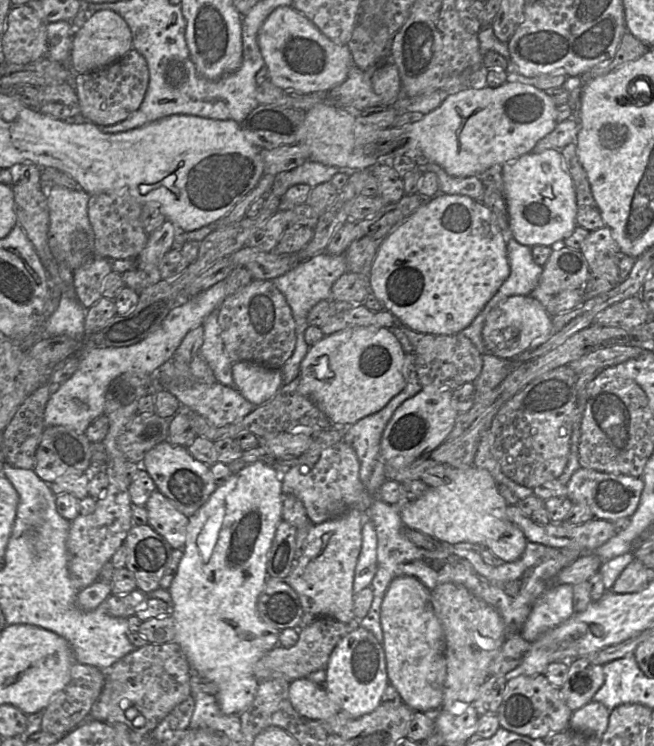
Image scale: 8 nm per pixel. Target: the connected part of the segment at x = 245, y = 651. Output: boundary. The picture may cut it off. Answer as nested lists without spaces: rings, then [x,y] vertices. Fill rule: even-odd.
[[[254,462],[232,473],[189,517],[184,554],[168,589],[175,628],[173,641],[181,647],[190,669],[217,685],[214,696],[225,715],[240,714],[251,705],[260,682],[254,676],[254,666],[278,644],[276,632],[261,620],[256,605],[267,578],[268,553],[282,521],[283,497],[280,474],[274,467]]]

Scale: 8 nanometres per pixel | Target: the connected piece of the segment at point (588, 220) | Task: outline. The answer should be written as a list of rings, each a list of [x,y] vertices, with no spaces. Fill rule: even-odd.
[[[570,143],[561,150],[564,164],[570,174],[577,201],[577,226],[590,232],[605,227],[599,207],[593,197],[587,173],[580,162],[576,143]]]

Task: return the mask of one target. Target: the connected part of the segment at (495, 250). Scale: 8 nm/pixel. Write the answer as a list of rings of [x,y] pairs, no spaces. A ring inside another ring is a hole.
[[[438,193],[426,205],[418,208],[403,221],[380,245],[369,274],[371,292],[389,311],[408,328],[427,334],[452,335],[468,327],[482,311],[489,300],[497,293],[510,275],[510,264],[506,242],[492,212],[482,203],[466,195],[447,195]]]

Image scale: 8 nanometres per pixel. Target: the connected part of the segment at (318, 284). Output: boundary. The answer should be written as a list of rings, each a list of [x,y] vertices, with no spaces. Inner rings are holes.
[[[324,251],[310,259],[297,263],[285,274],[271,280],[286,298],[295,321],[296,346],[290,358],[281,368],[283,384],[288,384],[299,376],[300,364],[309,350],[310,346],[305,341],[305,330],[309,326],[307,321],[309,311],[321,300],[332,300],[331,288],[335,281],[346,272],[345,252],[340,255],[331,255]]]

